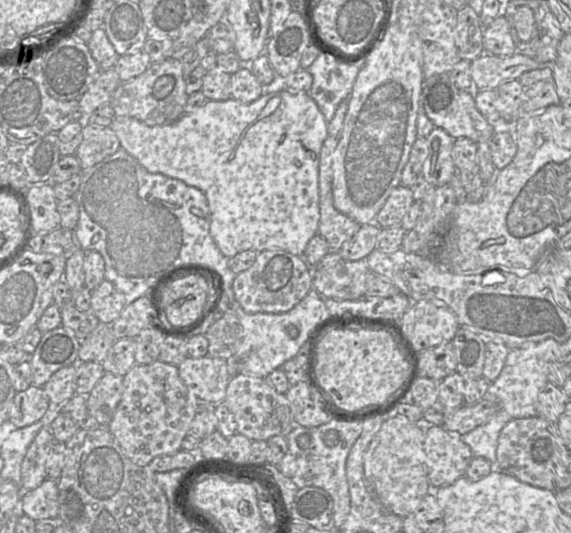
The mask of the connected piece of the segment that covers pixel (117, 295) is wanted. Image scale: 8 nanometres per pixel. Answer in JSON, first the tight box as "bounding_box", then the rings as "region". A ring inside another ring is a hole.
{"bounding_box":[90,280,126,324],"region":[[[108,280],[91,290],[90,312],[101,323],[111,324],[126,306],[123,294]]]}

